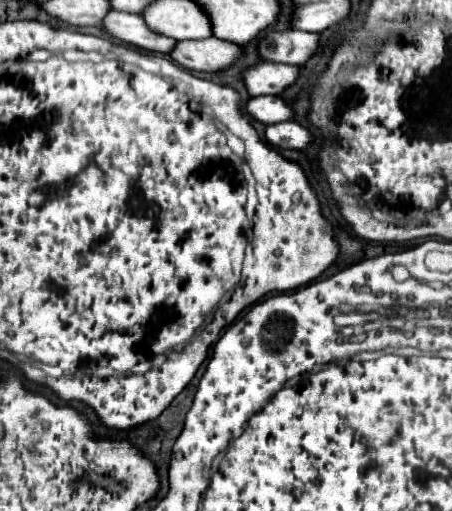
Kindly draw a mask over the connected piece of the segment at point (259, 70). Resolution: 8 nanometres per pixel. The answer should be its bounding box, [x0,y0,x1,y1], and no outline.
[241,62,297,96]

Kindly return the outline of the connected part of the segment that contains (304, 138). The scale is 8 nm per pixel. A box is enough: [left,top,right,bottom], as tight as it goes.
[265,122,313,150]

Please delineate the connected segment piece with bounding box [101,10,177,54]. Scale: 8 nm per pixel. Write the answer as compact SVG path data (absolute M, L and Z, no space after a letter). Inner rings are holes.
M111 10L101 20L101 28L109 36L119 38L127 44L133 44L133 46L137 46L141 50L149 50L149 52L169 54L177 44L177 40L171 40L171 38L165 38L165 36L151 32L139 14L127 14L127 12Z

